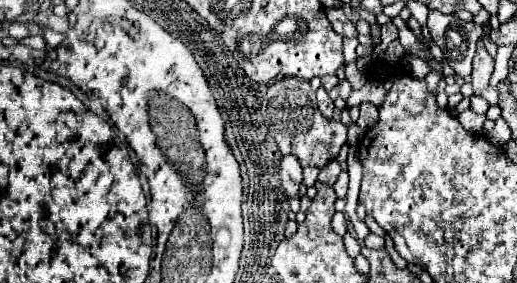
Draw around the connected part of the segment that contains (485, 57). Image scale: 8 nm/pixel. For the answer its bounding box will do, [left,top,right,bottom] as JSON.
[472,40,498,106]

